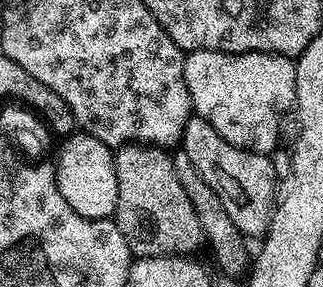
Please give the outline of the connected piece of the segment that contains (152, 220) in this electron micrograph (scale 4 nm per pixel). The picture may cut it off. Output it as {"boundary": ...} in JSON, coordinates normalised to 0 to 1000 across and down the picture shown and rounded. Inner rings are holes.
{"boundary":[[[433,495],[384,502],[356,530],[356,589],[362,718],[350,763],[375,801],[409,895],[591,885],[613,850],[632,847],[622,774],[610,774],[610,746],[598,732],[598,704],[585,704],[585,676],[573,676],[573,662],[560,662],[560,634],[548,634],[548,592],[529,561],[529,530],[514,512]]]}

